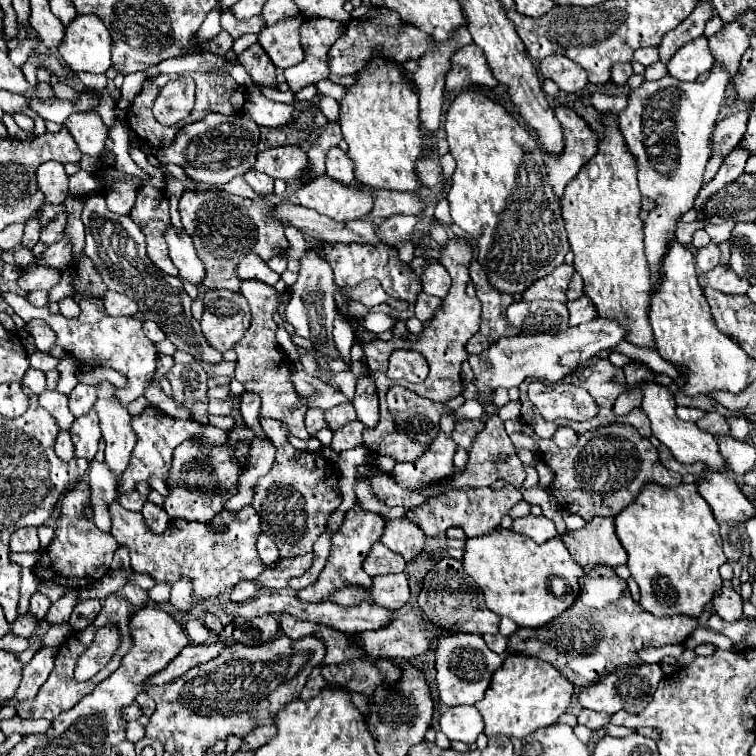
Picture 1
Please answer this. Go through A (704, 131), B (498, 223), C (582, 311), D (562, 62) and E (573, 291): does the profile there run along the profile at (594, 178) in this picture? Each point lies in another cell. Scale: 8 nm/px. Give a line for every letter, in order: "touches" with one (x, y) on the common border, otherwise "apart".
A: touches (631, 154)
B: touches (564, 226)
C: touches (591, 302)
D: apart
E: touches (582, 281)

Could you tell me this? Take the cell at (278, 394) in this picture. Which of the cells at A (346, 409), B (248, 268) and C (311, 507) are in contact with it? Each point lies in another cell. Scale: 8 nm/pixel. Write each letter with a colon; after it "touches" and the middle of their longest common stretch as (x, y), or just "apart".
A: apart
B: touches (258, 280)
C: touches (277, 420)

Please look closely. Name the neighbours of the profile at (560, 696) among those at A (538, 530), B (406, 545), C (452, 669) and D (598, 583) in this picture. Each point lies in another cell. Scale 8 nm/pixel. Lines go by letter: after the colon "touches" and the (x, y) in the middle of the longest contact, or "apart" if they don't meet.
A: apart
B: apart
C: touches (489, 681)
D: touches (549, 664)

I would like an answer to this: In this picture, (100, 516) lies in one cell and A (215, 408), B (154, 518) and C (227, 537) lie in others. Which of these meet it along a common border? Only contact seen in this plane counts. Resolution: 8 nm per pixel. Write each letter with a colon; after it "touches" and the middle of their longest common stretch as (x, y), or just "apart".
A: apart
B: apart
C: touches (110, 515)

